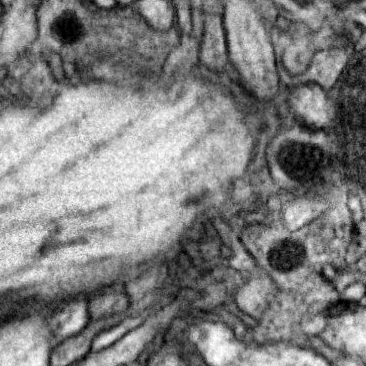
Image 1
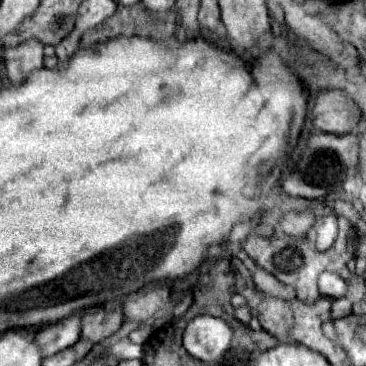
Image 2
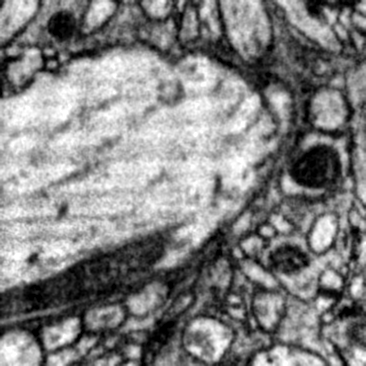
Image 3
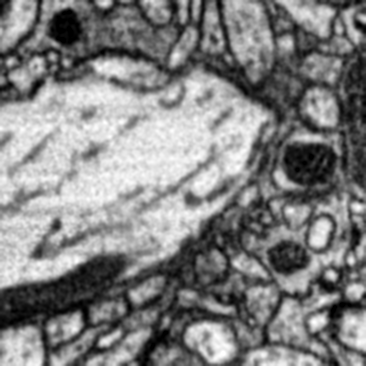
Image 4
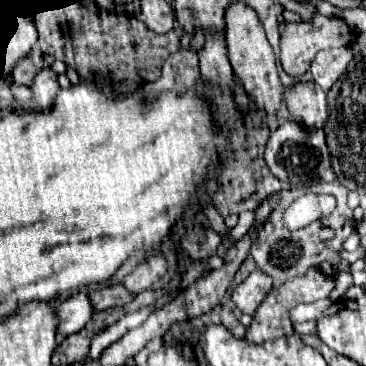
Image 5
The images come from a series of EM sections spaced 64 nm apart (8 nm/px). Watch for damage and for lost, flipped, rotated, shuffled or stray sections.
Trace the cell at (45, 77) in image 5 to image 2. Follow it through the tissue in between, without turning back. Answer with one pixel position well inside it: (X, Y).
(20, 62)

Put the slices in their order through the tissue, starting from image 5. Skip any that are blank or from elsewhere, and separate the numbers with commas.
5, 1, 4, 3, 2

